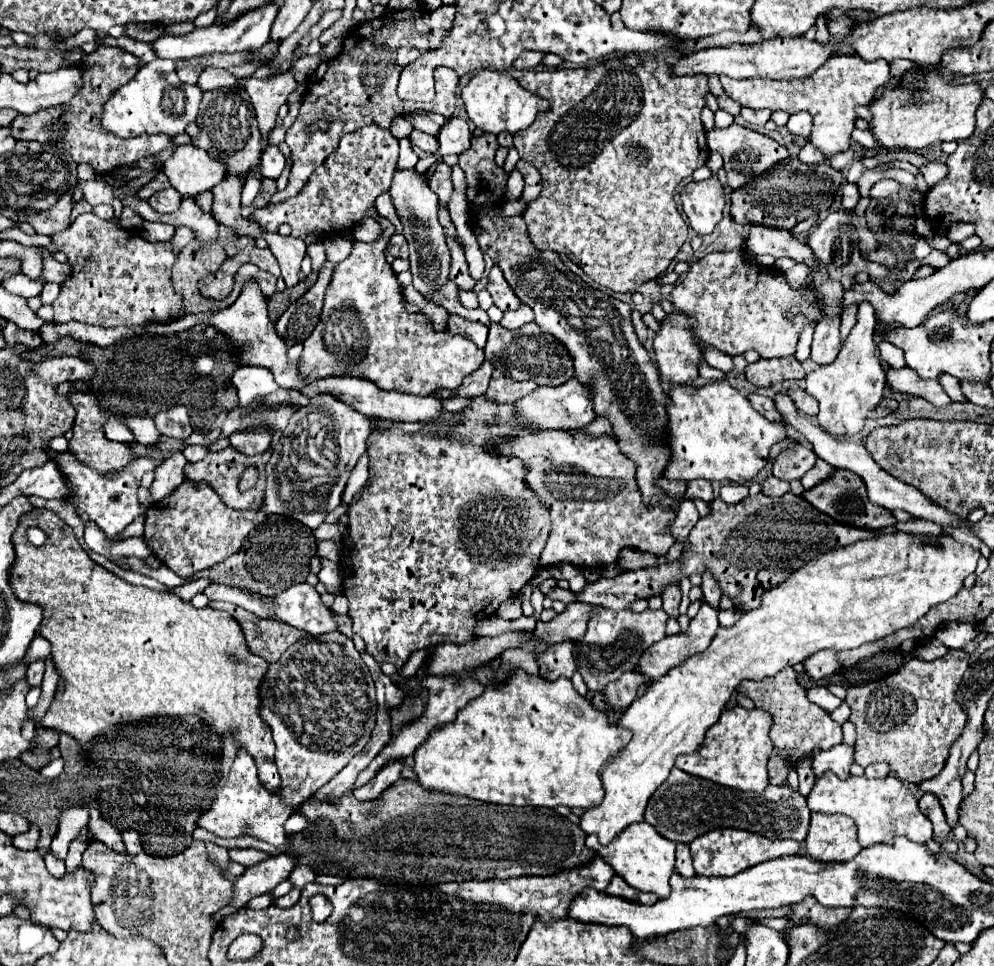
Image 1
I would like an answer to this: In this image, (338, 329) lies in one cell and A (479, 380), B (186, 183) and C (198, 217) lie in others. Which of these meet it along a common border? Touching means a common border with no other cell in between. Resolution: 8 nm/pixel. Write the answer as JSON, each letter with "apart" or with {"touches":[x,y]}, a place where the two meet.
{"A":{"touches":[470,374]},"B":"apart","C":"apart"}

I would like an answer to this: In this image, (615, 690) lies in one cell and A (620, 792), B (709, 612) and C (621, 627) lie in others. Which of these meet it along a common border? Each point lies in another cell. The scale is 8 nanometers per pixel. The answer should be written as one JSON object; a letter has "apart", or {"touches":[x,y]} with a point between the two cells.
{"A":{"touches":[631,703]},"B":{"touches":[644,674]},"C":{"touches":[618,678]}}

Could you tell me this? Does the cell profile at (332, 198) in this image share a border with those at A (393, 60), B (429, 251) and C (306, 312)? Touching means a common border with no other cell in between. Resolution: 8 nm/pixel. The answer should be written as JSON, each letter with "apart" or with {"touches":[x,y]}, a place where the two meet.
{"A":{"touches":[327,157]},"B":{"touches":[391,181]},"C":"apart"}

